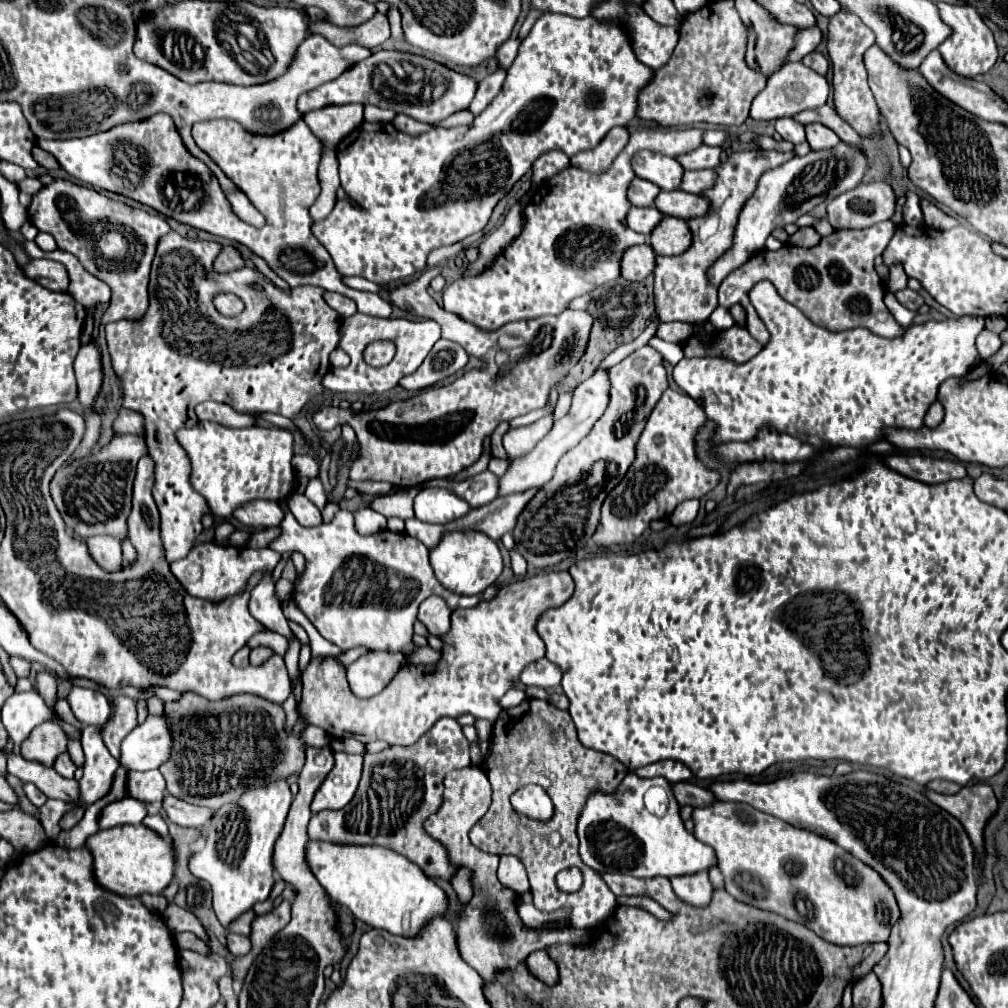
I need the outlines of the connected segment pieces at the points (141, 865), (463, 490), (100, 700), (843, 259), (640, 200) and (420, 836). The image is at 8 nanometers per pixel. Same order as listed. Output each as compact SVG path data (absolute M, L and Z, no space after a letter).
M124 824L108 830L98 830L98 834L88 838L86 846L94 852L96 880L102 882L102 886L106 886L106 890L112 890L114 894L162 894L162 890L172 882L176 850L158 832L150 830L144 824Z
M490 470L470 476L464 482L444 482L444 480L430 480L428 486L440 486L440 488L450 488L458 492L458 496L466 498L472 508L480 508L490 504L500 490L500 478L492 474Z
M74 686L68 694L68 702L72 706L74 716L84 726L88 726L88 724L102 726L110 718L110 702L104 694L100 694L96 690Z
M886 220L886 222L880 222L870 228L864 229L842 229L838 230L836 234L832 236L826 236L820 240L818 246L814 248L802 248L802 246L794 246L794 244L784 244L780 250L776 252L770 252L770 250L762 250L762 252L756 252L744 266L736 268L734 272L730 272L724 282L720 284L718 288L718 304L728 308L728 306L734 306L734 304L740 304L744 310L746 310L746 328L748 332L760 342L760 344L766 344L768 342L768 336L764 336L764 322L760 320L758 312L754 310L754 306L750 304L748 300L748 292L750 288L762 280L762 278L768 278L778 294L788 300L790 304L794 304L796 308L800 308L814 324L818 326L824 326L826 330L848 330L848 328L856 328L856 326L864 326L868 330L872 330L874 334L878 336L884 336L884 338L896 338L896 336L902 336L908 328L900 326L894 316L888 312L886 304L884 304L884 284L880 280L880 276L876 274L874 270L874 260L878 254L884 252L884 248L888 246L890 238L894 236L896 232L896 224Z
M634 178L634 184L630 184L630 202L634 206L654 206L654 200L660 192L662 190L656 184L646 182L642 178Z
M454 718L438 720L418 744L390 746L378 754L366 754L362 784L358 786L354 800L342 810L314 814L308 824L308 840L386 846L418 864L426 876L450 880L456 870L448 848L424 830L424 822L442 806L444 776L456 768L470 766L470 754L474 756L474 766L480 766L482 758L478 746L472 744L470 750L470 742Z

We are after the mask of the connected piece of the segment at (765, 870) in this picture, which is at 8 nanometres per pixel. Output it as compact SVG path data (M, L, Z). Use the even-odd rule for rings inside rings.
M714 802L708 808L696 808L692 818L696 824L694 836L716 850L720 864L718 868L726 882L726 892L738 902L776 912L788 920L804 924L822 940L836 946L858 946L888 940L890 928L900 916L890 888L886 888L884 880L870 866L858 862L838 844L810 834L808 830L798 830L780 818L740 802Z

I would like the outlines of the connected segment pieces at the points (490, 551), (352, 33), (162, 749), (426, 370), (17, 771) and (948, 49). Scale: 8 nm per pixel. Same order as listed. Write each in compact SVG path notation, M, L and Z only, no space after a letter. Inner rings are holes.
M478 530L446 532L446 536L442 536L434 548L430 548L430 564L434 568L438 582L446 590L462 596L482 594L484 588L488 588L498 580L504 566L498 544L490 536Z
M376 14L364 24L350 26L350 28L340 28L336 24L328 22L314 22L310 24L310 32L318 32L324 38L328 38L334 46L344 46L344 44L358 44L364 48L378 48L382 42L390 38L390 26L388 18L384 14Z
M150 714L144 724L136 726L124 740L122 740L122 756L120 756L120 766L128 770L156 770L164 762L170 760L174 748L174 738L172 738L172 728L170 720L166 714Z
M440 338L426 356L426 360L422 362L422 366L412 376L404 376L400 380L400 386L404 390L422 390L434 386L436 382L442 382L444 378L462 370L466 364L468 364L466 350L456 342Z
M8 752L8 772L18 776L22 782L36 784L48 798L58 798L64 802L80 802L78 800L78 784L76 780L68 780L60 776L54 766L46 766L36 760L26 760L20 754Z
M938 2L938 12L942 22L952 28L952 34L938 46L938 52L942 54L944 62L948 64L950 70L954 70L960 76L966 78L976 78L978 74L988 72L996 58L998 58L998 50L996 50L996 42L994 36L990 32L990 28L986 26L986 22L982 20L980 12L970 6L970 4L946 4L946 2Z

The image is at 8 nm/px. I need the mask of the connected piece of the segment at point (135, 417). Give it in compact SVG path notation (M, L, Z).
M122 408L116 422L114 422L116 434L140 434L144 436L144 418L128 408Z

